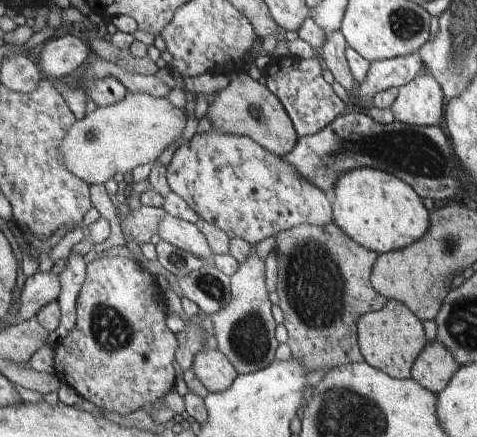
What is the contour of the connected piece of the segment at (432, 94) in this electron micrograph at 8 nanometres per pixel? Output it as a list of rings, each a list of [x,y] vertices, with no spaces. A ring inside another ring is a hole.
[[[426,72],[419,75],[400,88],[399,98],[392,106],[397,118],[395,122],[409,126],[439,126],[443,114],[443,93],[441,82],[435,76]]]

